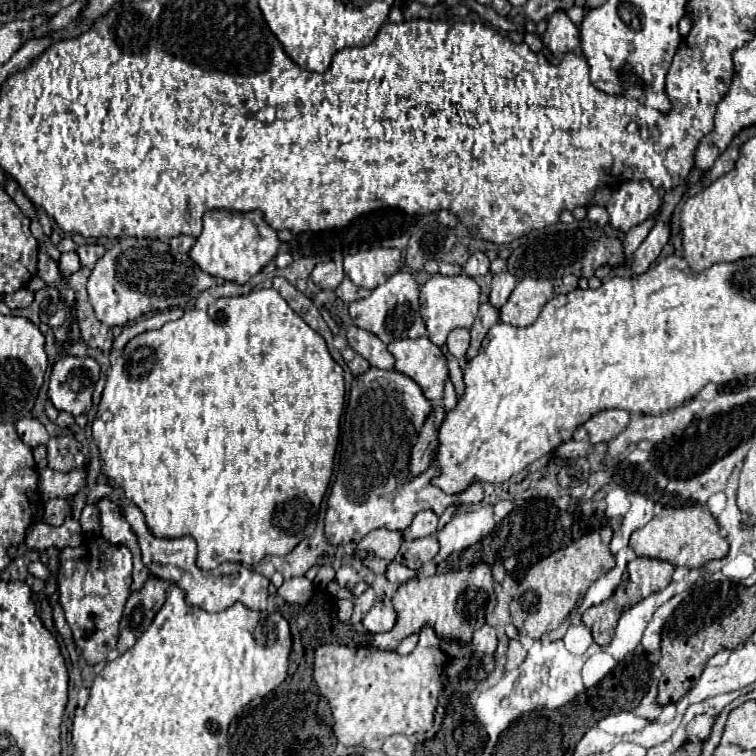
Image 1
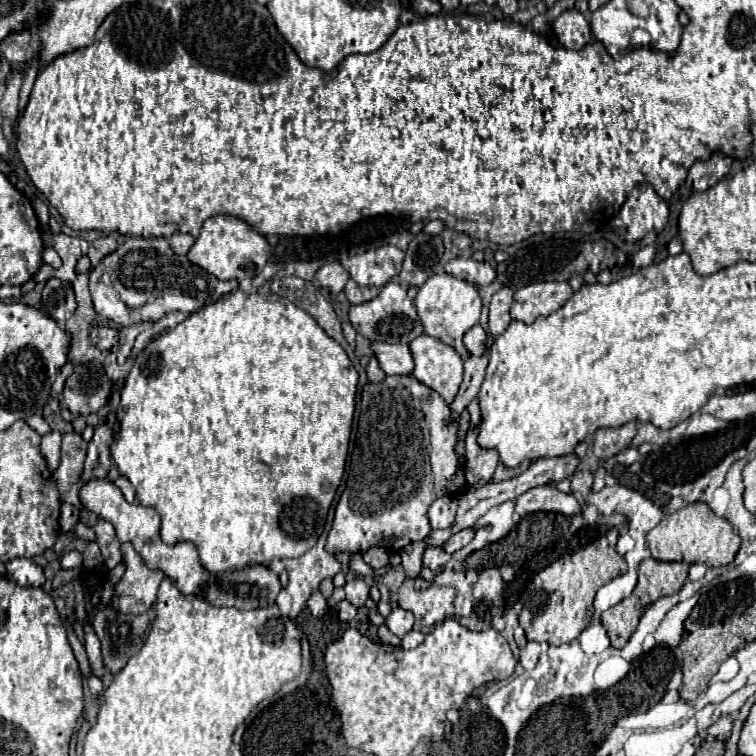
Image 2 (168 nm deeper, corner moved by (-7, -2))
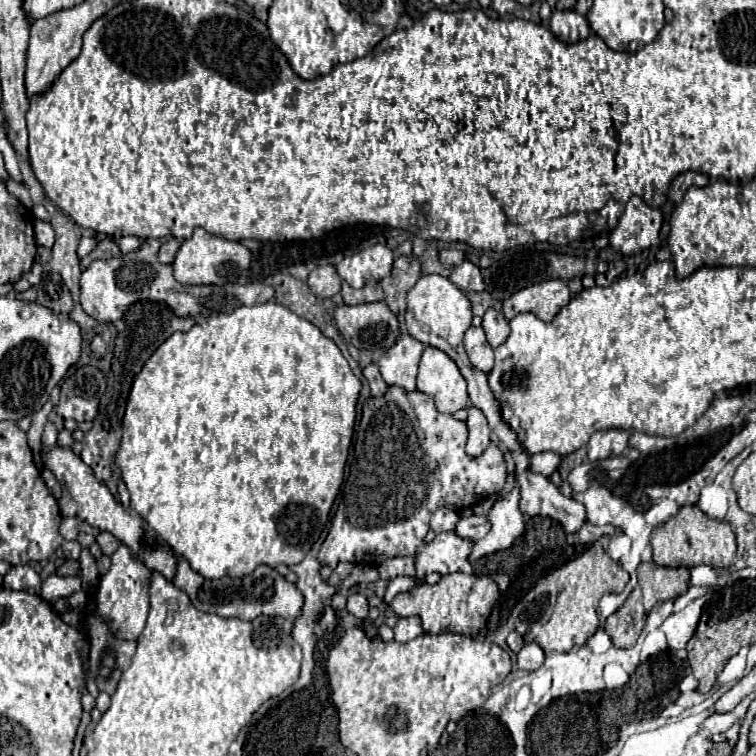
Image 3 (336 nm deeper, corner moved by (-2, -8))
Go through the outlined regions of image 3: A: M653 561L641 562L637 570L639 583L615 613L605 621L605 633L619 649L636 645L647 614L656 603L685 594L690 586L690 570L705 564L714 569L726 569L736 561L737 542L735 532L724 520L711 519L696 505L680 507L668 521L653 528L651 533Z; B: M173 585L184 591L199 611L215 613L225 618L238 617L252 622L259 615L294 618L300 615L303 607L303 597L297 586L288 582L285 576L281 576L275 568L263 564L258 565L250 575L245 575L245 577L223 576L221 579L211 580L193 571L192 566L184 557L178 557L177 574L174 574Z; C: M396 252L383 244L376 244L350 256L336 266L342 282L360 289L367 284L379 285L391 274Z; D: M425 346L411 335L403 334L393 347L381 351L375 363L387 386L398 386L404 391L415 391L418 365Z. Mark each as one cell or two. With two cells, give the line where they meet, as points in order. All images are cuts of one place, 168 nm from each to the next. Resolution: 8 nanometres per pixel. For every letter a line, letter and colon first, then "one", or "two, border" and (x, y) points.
A: two, border (653, 561), (664, 566), (676, 567), (681, 565), (687, 566), (690, 569)
B: one
C: one
D: one

